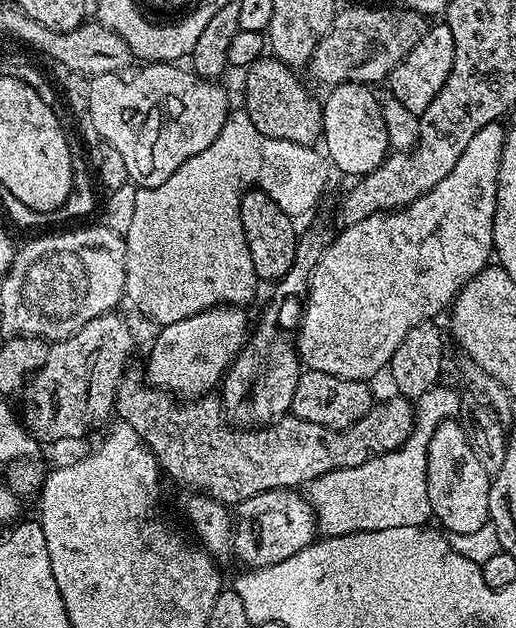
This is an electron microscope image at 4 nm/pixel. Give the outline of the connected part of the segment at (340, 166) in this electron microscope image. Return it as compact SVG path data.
M336 83L334 86L330 88L331 91L327 95L327 99L324 98L322 100L323 104L323 134L321 136L322 146L327 146L327 151L325 150L326 158L329 160L330 166L332 168L335 167L339 171L344 171L347 175L355 175L351 177L362 177L364 175L368 175L370 171L373 169L377 169L381 164L383 164L383 160L387 158L389 154L389 148L387 145L387 134L385 133L385 121L381 117L381 109L379 108L379 99L377 95L374 95L372 88L370 86L361 84L361 83Z

